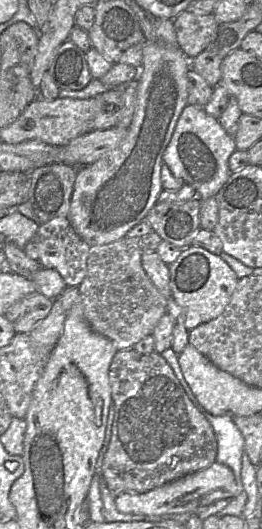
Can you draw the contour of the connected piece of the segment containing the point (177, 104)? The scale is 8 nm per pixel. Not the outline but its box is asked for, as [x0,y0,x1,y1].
[68,18,190,246]

